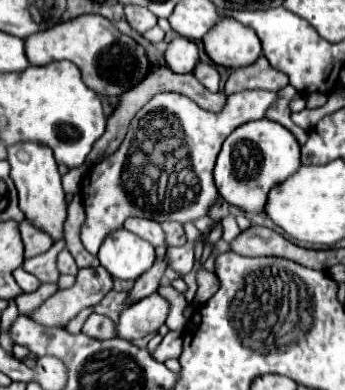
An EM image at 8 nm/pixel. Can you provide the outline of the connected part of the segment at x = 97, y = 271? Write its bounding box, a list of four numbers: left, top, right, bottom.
[32,267,112,327]

